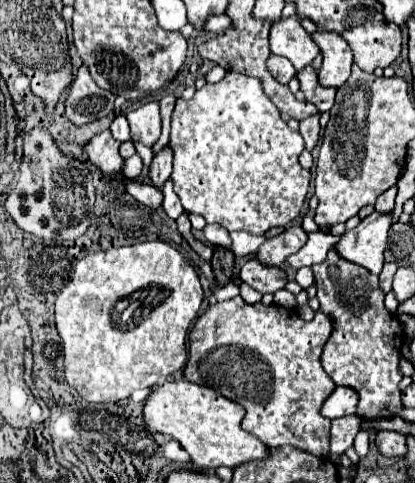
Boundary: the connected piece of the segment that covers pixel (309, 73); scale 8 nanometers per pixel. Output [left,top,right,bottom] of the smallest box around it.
[296,66,336,112]

